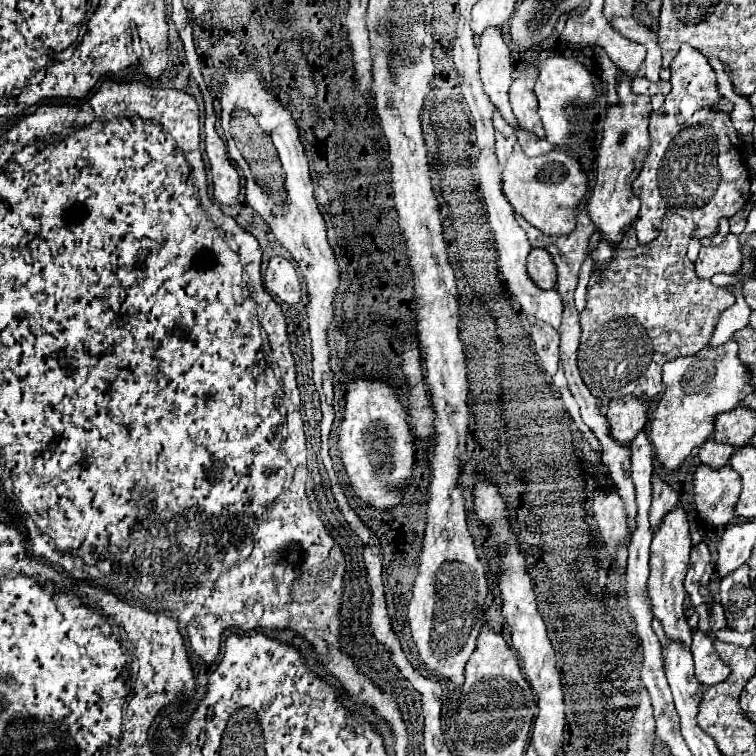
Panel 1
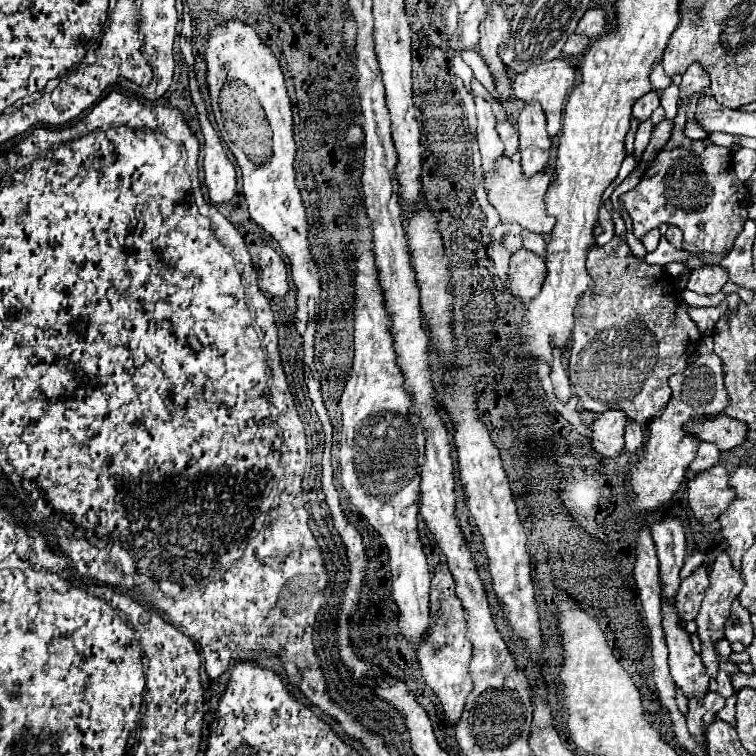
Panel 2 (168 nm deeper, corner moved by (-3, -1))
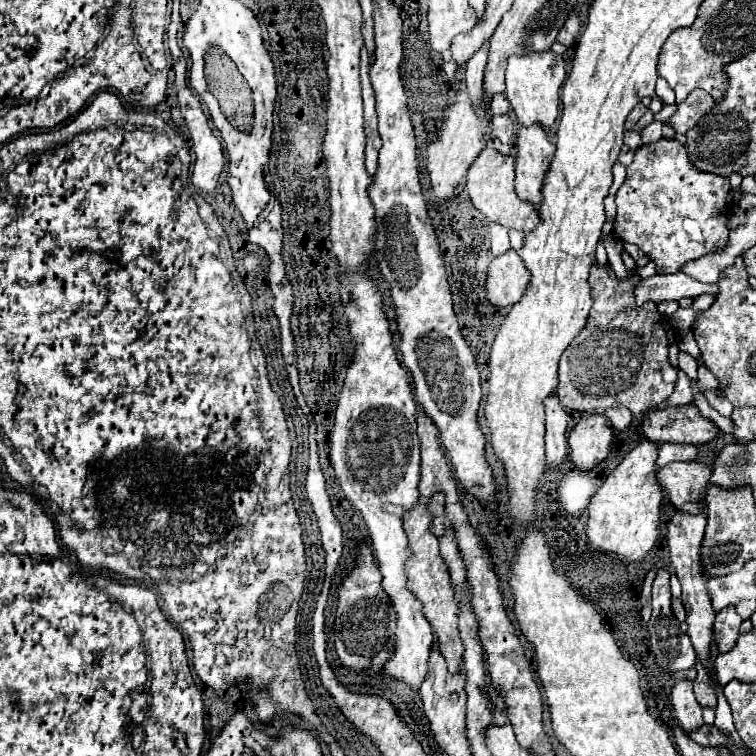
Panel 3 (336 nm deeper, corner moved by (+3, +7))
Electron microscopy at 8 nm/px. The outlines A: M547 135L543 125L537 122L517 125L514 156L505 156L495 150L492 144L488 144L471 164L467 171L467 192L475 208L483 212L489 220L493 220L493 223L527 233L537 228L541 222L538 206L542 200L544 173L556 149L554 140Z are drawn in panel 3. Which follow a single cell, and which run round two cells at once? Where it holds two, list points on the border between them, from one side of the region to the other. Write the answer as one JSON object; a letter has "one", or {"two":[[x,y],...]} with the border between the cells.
{"A":{"two":[[514,155],[514,191],[522,199],[526,199],[537,207]]}}

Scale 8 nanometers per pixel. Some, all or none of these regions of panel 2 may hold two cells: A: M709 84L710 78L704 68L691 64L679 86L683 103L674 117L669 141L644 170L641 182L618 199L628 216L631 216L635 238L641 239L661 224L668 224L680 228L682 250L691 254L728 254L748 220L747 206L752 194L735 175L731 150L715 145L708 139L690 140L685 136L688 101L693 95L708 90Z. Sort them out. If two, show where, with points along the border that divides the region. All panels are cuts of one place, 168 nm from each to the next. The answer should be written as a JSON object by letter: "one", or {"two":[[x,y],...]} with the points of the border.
{"A":"one"}

